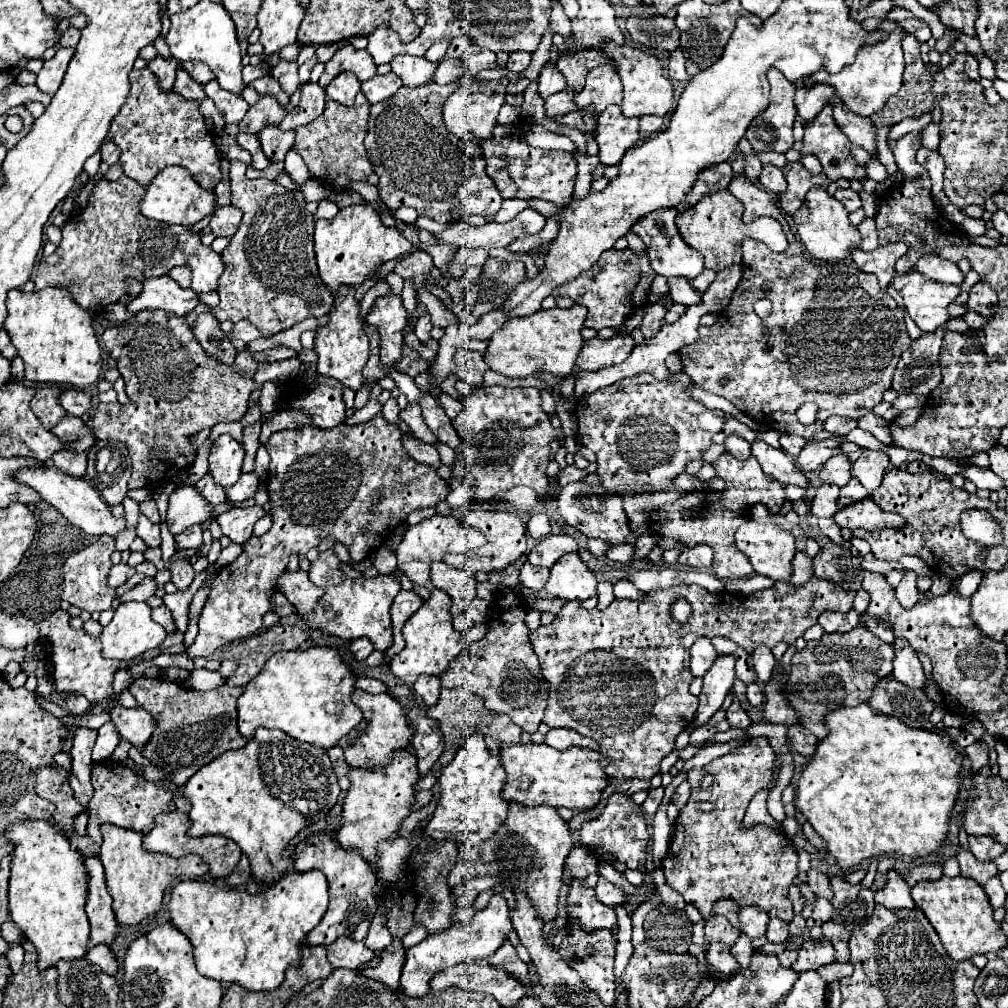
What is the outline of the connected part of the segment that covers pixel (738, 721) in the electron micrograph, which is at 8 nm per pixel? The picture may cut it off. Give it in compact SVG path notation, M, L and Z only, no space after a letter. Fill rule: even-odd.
M732 695L732 705L726 711L726 719L730 721L732 727L748 727L752 723L750 717L748 717L748 713L742 709L742 705L740 705L740 701L738 701L736 695Z

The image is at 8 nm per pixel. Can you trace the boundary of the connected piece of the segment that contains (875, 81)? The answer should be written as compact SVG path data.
M884 21L882 29L888 31L888 39L886 41L878 41L874 45L864 45L860 47L860 51L856 53L856 61L852 65L846 65L840 73L832 75L826 69L820 69L816 73L810 75L812 81L816 83L826 83L830 87L836 89L836 95L844 101L844 105L848 109L852 109L858 115L872 115L876 111L880 111L888 97L896 95L898 89L902 87L902 73L904 73L904 57L902 57L902 47L900 41L904 37L904 29L898 23L892 21Z

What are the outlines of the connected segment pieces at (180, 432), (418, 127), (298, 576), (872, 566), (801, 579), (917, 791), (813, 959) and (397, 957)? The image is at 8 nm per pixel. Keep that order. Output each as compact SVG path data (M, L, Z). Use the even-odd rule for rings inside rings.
M164 309L134 313L132 319L108 327L102 341L126 379L130 405L98 405L92 413L92 431L98 439L122 441L128 447L132 459L130 489L172 481L196 459L196 451L188 445L190 435L220 421L240 421L248 411L248 399L256 391L254 375L260 367L250 347L236 353L234 365L208 359L186 319L164 313Z
M436 81L418 87L404 85L390 99L370 107L364 147L374 173L380 177L378 195L392 211L410 205L418 215L426 215L438 223L464 221L474 213L484 217L498 213L502 197L486 173L482 147L460 141L444 127L442 103L456 89L458 81L450 85Z
M296 571L296 573L284 573L278 579L280 591L288 597L288 601L296 607L298 615L306 615L312 613L312 609L316 609L316 601L324 595L324 589L320 589L318 585L314 585L308 579L308 573L304 571Z
M879 559L862 560L860 565L864 570L869 570L883 575L887 574L893 569L902 570L905 572L905 568L898 562L887 562Z
M796 551L796 557L792 559L792 577L790 577L790 583L792 585L804 585L812 575L814 575L812 559L804 551Z
M868 703L834 709L824 725L828 735L818 741L814 755L810 755L800 771L794 805L824 839L826 851L838 865L848 869L882 853L924 857L936 851L946 839L948 817L960 787L962 755L950 741L942 739L936 731L906 727L896 717L874 713Z
M806 939L798 951L798 959L792 965L792 969L798 973L816 971L820 965L828 965L828 963L834 963L834 947L830 939L822 939L822 941Z
M396 937L382 951L382 957L380 957L378 965L364 969L362 975L384 983L392 991L398 991L398 987L400 987L398 981L400 981L400 971L402 971L402 965L404 965L404 957L406 957L406 949L404 949L402 941Z

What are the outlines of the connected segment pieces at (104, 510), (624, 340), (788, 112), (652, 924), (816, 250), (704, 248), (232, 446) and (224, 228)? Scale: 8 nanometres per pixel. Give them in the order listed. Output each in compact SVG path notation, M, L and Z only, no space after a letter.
M48 467L48 469L24 469L24 471L18 471L16 479L22 481L24 485L32 487L34 491L38 491L44 501L54 505L72 525L80 527L88 535L110 535L110 537L116 539L118 533L122 533L126 529L126 519L124 517L114 517L110 513L110 509L108 509L108 503L82 477L70 477L70 475L62 473L56 467Z
M614 335L608 341L600 341L598 337L584 341L576 359L576 367L594 371L604 365L622 363L632 351L632 347L634 347L632 337L622 337L622 335Z
M776 67L768 69L768 81L772 89L770 103L760 117L748 125L746 137L756 151L786 153L794 143L792 125L796 117L796 85L790 83Z
M660 905L646 915L644 923L648 923L644 927L648 945L678 955L688 953L688 945L692 941L692 923L684 911Z
M814 187L806 193L804 205L792 215L792 219L794 219L800 241L804 243L806 251L814 259L822 259L822 261L846 259L850 255L850 251L860 245L860 233L856 231L856 227L850 225L848 211L844 209L844 205L838 199L830 197L820 187Z
M728 189L716 195L704 195L692 209L682 209L676 217L678 231L682 239L704 255L706 267L712 271L722 271L734 263L742 263L742 241L746 235L746 225L742 223L742 205L728 193Z
M220 435L210 451L210 473L222 487L230 487L238 481L244 463L244 447L232 435Z
M226 205L226 207L220 207L220 209L214 211L208 227L212 229L212 233L216 237L232 237L240 227L240 219L242 219L240 209Z

